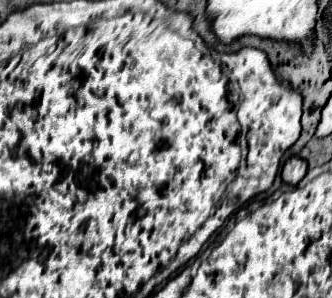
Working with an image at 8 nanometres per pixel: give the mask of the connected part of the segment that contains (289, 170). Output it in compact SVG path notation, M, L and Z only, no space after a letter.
M290 156L282 168L282 180L286 184L298 184L304 178L306 170L308 170L306 160L302 160L300 156Z

